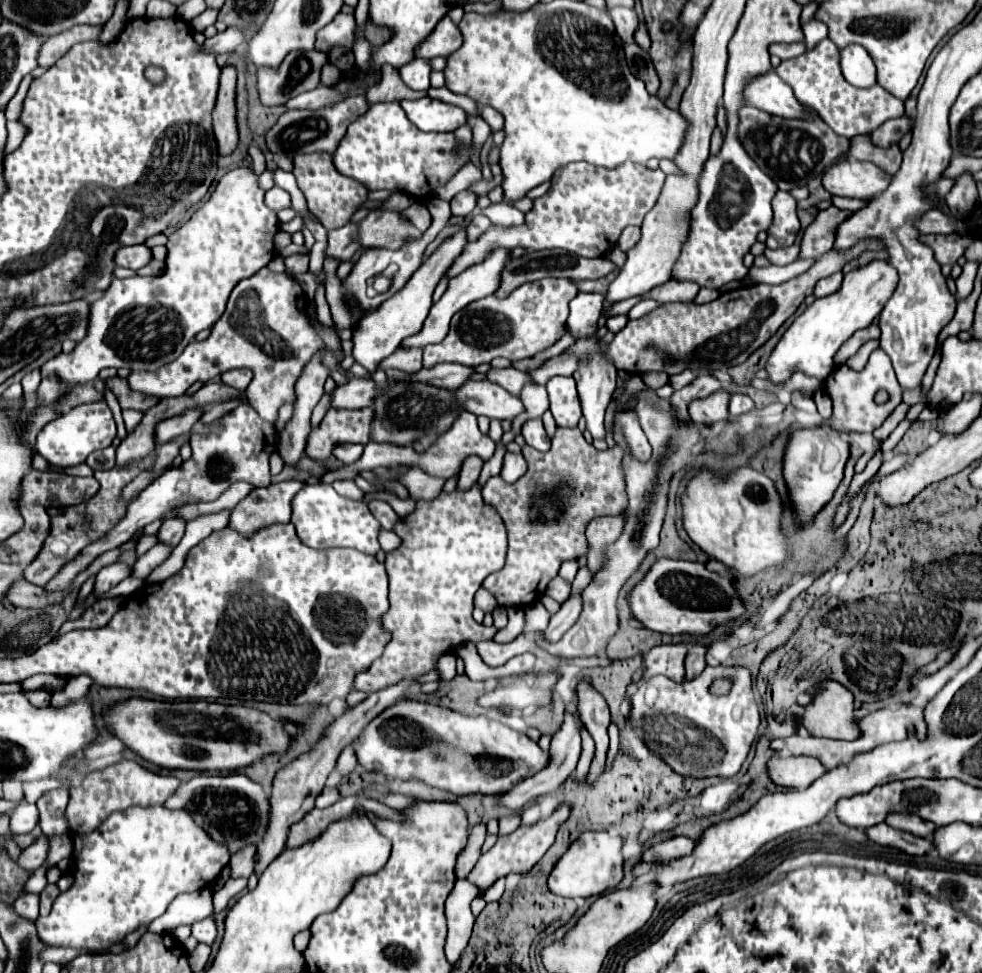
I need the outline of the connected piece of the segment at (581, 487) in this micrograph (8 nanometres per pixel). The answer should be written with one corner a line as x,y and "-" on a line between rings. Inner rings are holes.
631,409
617,413
617,425
625,437
625,447
615,443
615,447
597,451
583,439
579,427
557,427
547,453
523,445
521,453
529,465
523,477
507,483
495,475
483,485
483,499
497,509
509,535
505,567
489,575
481,585
495,597
499,607
527,607
541,599
547,583
557,577
561,563
577,561
587,553
585,527
589,521
601,515
619,515
625,509
629,497
625,493
623,461
627,455
647,461
651,445
637,421
637,413

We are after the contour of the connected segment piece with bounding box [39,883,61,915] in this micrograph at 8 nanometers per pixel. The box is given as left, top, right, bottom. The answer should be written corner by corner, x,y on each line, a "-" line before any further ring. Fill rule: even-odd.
49,883
49,885
39,893
39,899
41,899
41,915
47,915
47,913
51,911
51,905
53,905
51,901
55,901
57,893
61,893
61,891
59,891
59,887
53,885
53,883

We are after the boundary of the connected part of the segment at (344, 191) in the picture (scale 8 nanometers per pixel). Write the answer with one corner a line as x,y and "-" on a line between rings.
309,153
295,157
293,175
297,177
297,185
307,199
311,215
315,215
327,231
339,229
345,223
349,223
353,213
367,201
369,189
365,189
365,185
361,185
359,181
337,173
337,169
333,169
333,155
329,153

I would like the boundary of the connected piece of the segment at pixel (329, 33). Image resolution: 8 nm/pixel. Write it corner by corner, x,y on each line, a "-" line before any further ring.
339,13
329,25
325,25
319,33
317,33
317,51
329,53
333,47
353,47
355,43
355,29
357,29
357,21
355,15
351,13

